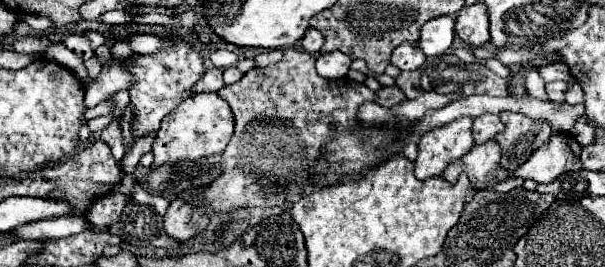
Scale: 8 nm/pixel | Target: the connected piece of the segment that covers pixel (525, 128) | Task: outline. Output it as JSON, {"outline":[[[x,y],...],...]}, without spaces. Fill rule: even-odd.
{"outline":[[[501,111],[501,121],[505,125],[505,131],[495,137],[495,141],[503,149],[501,167],[507,171],[515,171],[533,151],[541,145],[545,145],[551,137],[551,127],[543,119],[529,119],[521,113]]]}

